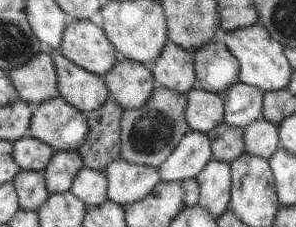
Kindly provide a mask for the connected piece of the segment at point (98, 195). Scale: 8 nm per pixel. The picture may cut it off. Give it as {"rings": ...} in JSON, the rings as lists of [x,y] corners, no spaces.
{"rings":[[[84,167],[71,191],[87,205],[100,205],[109,201],[109,178],[105,171]]]}

